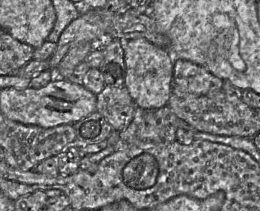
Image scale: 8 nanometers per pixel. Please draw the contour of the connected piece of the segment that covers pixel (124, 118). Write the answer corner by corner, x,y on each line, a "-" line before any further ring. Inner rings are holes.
109,86
97,94
97,112
100,113
115,131
122,131
131,123
136,104
128,89
123,86

